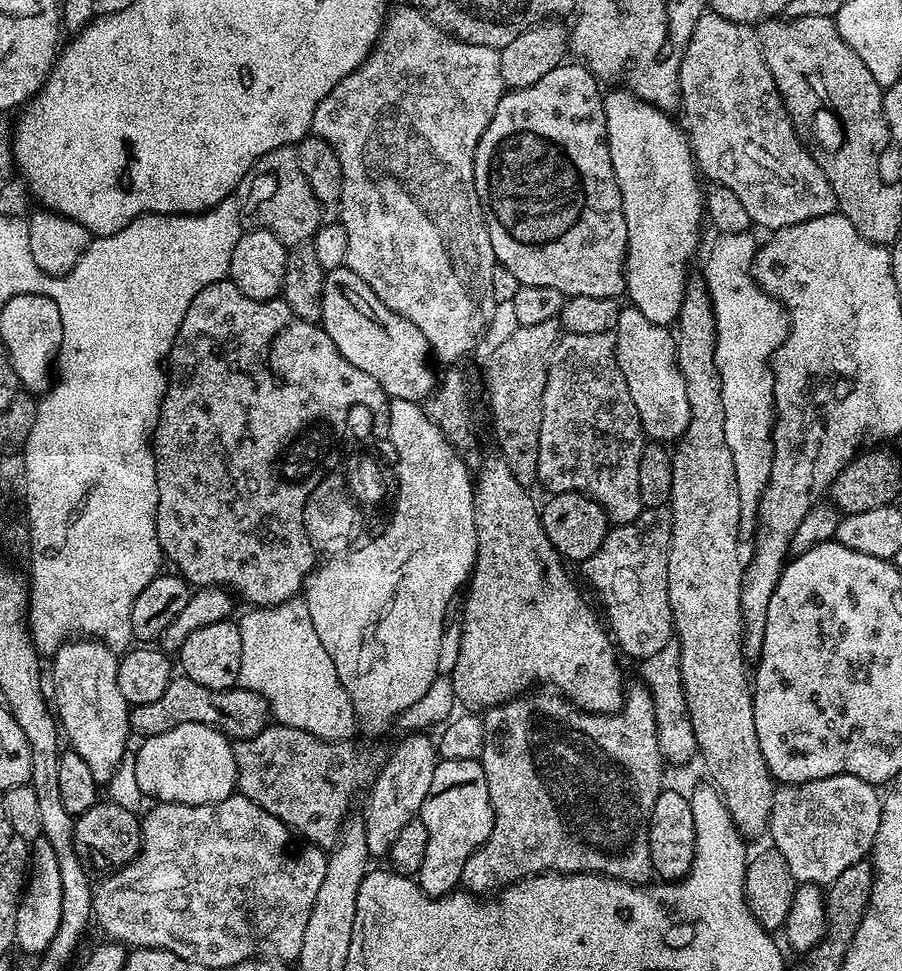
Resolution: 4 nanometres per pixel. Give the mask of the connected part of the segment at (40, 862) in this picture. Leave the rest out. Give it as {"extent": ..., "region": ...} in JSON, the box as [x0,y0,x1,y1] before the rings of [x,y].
{"extent":[16,834,62,954],"region":[[[43,834],[30,844],[30,867],[26,873],[26,887],[16,906],[17,949],[42,954],[58,934],[58,922],[62,922],[62,877],[58,874],[58,854]]]}

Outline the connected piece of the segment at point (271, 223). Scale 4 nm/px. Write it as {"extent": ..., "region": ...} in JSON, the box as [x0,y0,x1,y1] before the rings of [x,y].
{"extent":[238,146,322,246],"region":[[[289,146],[270,150],[254,162],[254,166],[242,178],[239,191],[244,192],[244,201],[238,204],[241,225],[245,229],[261,228],[286,246],[304,246],[316,235],[322,223],[322,209],[310,182],[300,169],[300,153]]]}

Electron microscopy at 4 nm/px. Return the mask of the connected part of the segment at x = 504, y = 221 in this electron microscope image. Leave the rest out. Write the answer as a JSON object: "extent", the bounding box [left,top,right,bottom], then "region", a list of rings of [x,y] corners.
{"extent":[474,62,628,298],"region":[[[565,62],[559,64],[550,74],[545,74],[534,82],[534,86],[513,88],[505,91],[498,102],[498,110],[494,110],[494,118],[490,118],[490,126],[482,134],[474,154],[474,182],[478,190],[480,205],[484,211],[484,221],[490,234],[490,246],[496,255],[496,263],[514,274],[514,278],[522,286],[550,286],[563,292],[565,297],[585,296],[586,298],[616,298],[625,291],[624,260],[628,256],[628,231],[626,218],[622,210],[622,194],[618,190],[618,182],[614,174],[614,166],[610,162],[610,146],[606,134],[606,114],[604,113],[604,96],[600,88],[601,81],[583,63]]]}

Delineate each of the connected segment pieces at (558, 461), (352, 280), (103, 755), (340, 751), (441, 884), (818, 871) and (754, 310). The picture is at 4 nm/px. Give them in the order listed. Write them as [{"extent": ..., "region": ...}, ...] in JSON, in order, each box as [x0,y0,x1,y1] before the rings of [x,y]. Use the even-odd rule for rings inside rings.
[{"extent":[536,331,646,525],"region":[[[615,331],[602,334],[574,334],[564,332],[557,344],[552,345],[552,356],[548,359],[548,373],[546,374],[546,390],[542,398],[542,430],[538,438],[538,474],[536,479],[539,487],[549,488],[549,493],[558,492],[583,492],[594,502],[604,507],[604,513],[608,515],[613,525],[629,524],[634,518],[638,518],[644,511],[642,494],[638,494],[638,462],[642,458],[642,450],[646,443],[644,429],[640,426],[640,419],[634,410],[634,402],[630,402],[630,390],[626,390],[626,378],[618,366],[616,346],[618,336]]]},{"extent":[319,266,438,402],"region":[[[346,266],[331,269],[324,277],[319,323],[338,346],[342,358],[354,362],[358,370],[366,370],[389,398],[424,402],[436,388],[438,376],[432,373],[433,361],[422,330],[384,305],[378,294]]]},{"extent":[51,638,130,785],"region":[[[76,638],[66,642],[51,657],[52,696],[59,727],[70,743],[71,751],[78,753],[90,766],[97,785],[107,785],[119,764],[126,757],[124,743],[130,737],[128,714],[130,706],[118,690],[118,656],[99,640]]]},{"extent":[236,723,386,848],"region":[[[269,723],[251,740],[236,740],[236,786],[239,795],[250,798],[262,810],[278,818],[297,837],[317,848],[336,847],[348,807],[360,788],[370,786],[386,759],[376,742],[356,745],[352,740],[326,741],[306,730]]]},{"extent":[418,760,494,896],"region":[[[440,760],[430,781],[430,794],[422,802],[418,819],[426,826],[426,858],[418,873],[420,889],[428,896],[447,896],[460,884],[466,858],[490,838],[494,814],[486,774],[479,760]]]},{"extent":[768,776,881,886],"region":[[[831,776],[801,784],[780,784],[770,810],[768,832],[776,843],[775,851],[786,858],[786,866],[790,866],[797,882],[827,886],[842,870],[871,853],[881,807],[881,793],[862,778]]]},{"extent":[702,231,788,522],"region":[[[751,231],[717,235],[715,237],[717,240],[713,242],[712,249],[708,252],[708,261],[705,262],[702,273],[708,295],[712,297],[712,306],[716,309],[716,365],[722,386],[726,446],[730,446],[730,454],[734,458],[734,470],[738,478],[740,518],[744,522],[755,521],[760,499],[770,478],[770,466],[774,462],[772,425],[776,422],[776,407],[772,357],[788,336],[788,313],[778,300],[761,288],[752,274],[752,265],[756,262],[758,251],[758,240],[752,235]]]}]

